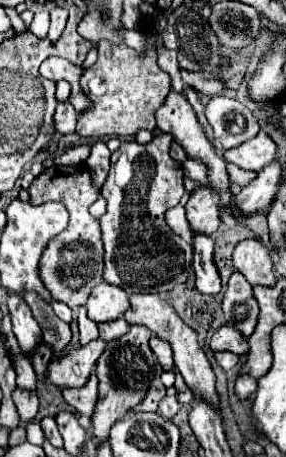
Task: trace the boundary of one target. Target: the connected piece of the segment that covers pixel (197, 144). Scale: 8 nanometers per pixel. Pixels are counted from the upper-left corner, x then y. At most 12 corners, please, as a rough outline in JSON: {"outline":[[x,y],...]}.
{"outline":[[171,90],[155,112],[157,128],[169,132],[209,166],[209,186],[221,204],[233,196],[225,160],[207,142],[183,94]]}

